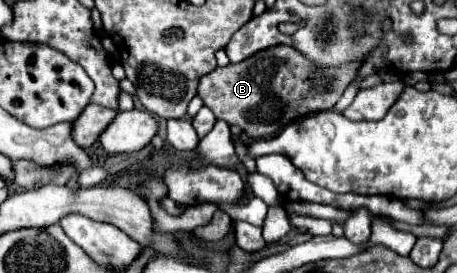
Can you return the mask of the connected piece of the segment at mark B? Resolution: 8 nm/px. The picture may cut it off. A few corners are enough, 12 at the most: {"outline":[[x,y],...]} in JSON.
{"outline":[[275,45],[201,77],[197,95],[251,139],[333,109],[331,69]]}

